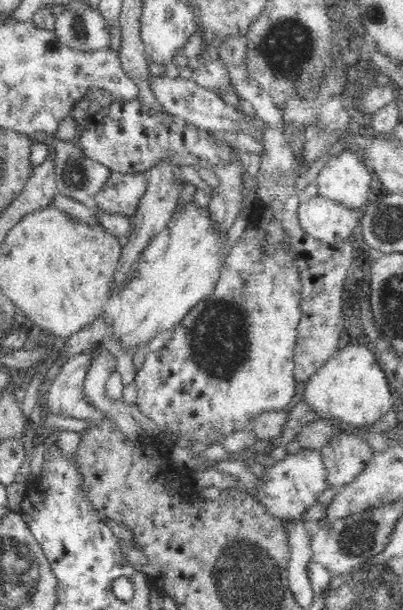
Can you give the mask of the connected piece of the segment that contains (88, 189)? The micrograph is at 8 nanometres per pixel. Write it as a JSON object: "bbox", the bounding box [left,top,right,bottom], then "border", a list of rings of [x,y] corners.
{"bbox":[45,135,111,209],"border":[[[53,135],[45,143],[48,146],[48,154],[52,154],[52,158],[54,158],[58,192],[63,196],[68,196],[73,200],[86,204],[89,208],[96,209],[96,203],[93,200],[97,193],[103,190],[103,186],[107,184],[107,178],[109,178],[111,170],[105,165],[89,159],[83,153],[83,149],[81,149],[78,142],[78,135],[70,140],[61,140]]]}

